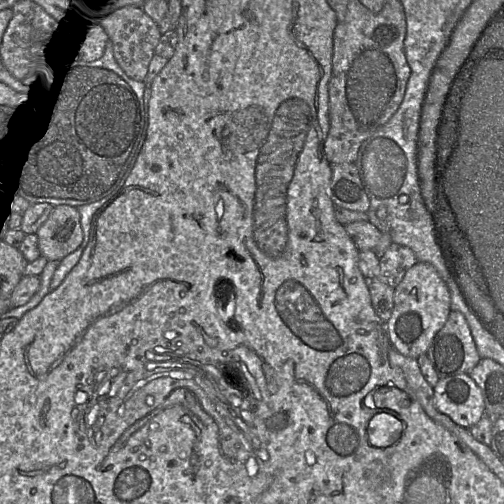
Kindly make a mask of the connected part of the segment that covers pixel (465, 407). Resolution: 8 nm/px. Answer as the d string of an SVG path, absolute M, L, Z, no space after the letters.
M467 373L439 378L433 389L435 407L459 426L469 428L485 414L481 389Z

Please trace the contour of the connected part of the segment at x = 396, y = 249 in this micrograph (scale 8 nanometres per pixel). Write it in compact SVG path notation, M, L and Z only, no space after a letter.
M392 243L380 257L377 279L395 288L417 257L407 246Z

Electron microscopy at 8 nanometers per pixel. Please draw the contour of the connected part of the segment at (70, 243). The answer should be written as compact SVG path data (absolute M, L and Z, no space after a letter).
M70 205L55 206L37 233L40 256L60 262L83 241L80 213Z

